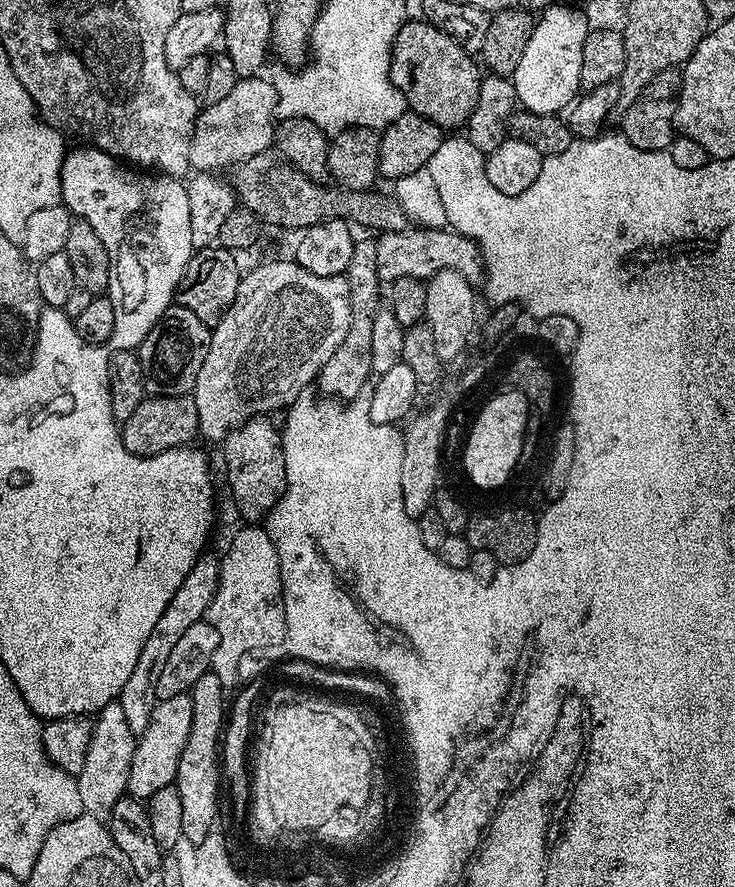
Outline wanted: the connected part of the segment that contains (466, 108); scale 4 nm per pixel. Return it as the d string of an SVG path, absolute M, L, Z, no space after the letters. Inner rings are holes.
M435 30L416 32L412 40L397 39L394 45L394 79L409 109L434 122L442 130L463 129L474 106L481 103L482 68L462 46Z

